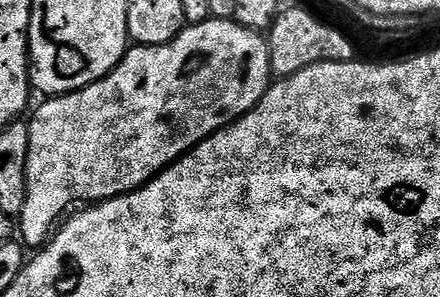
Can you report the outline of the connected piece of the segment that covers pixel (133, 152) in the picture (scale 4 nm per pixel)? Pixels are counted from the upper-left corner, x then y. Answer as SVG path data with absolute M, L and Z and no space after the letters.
M210 18L202 24L188 25L170 44L161 44L158 48L155 46L130 47L126 51L124 58L102 80L96 80L94 84L80 88L77 92L67 92L63 96L46 99L44 101L46 104L38 106L33 120L28 121L29 153L27 154L27 170L25 171L27 198L23 202L23 210L19 217L19 236L20 232L22 236L20 239L30 249L32 249L31 247L33 247L33 250L40 249L50 239L58 221L70 211L68 208L72 204L77 204L80 200L89 200L85 202L114 200L117 196L126 196L129 192L134 192L136 188L148 184L157 173L162 172L163 169L180 160L186 152L192 152L193 148L197 144L204 142L208 136L215 135L218 130L226 128L228 124L233 123L234 120L238 120L240 116L252 110L260 102L262 96L265 95L265 90L270 87L270 84L269 46L266 37L260 32L252 32L243 26L239 26L234 19L215 20Z

